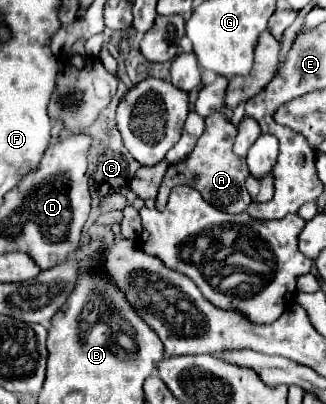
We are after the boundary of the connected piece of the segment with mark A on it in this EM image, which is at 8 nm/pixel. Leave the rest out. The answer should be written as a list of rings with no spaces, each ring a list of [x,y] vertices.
[[[224,112],[210,114],[206,118],[206,130],[200,136],[196,148],[190,152],[190,156],[186,160],[178,162],[178,164],[168,166],[168,172],[166,172],[166,176],[164,176],[164,180],[158,188],[156,208],[162,210],[166,206],[168,194],[174,186],[188,184],[188,186],[200,190],[202,198],[214,208],[218,208],[222,212],[230,212],[230,214],[244,212],[248,208],[248,204],[252,202],[250,194],[246,190],[246,178],[250,174],[248,174],[248,168],[246,168],[246,158],[236,156],[234,150],[232,150],[234,138],[236,138],[236,126],[224,116]]]

